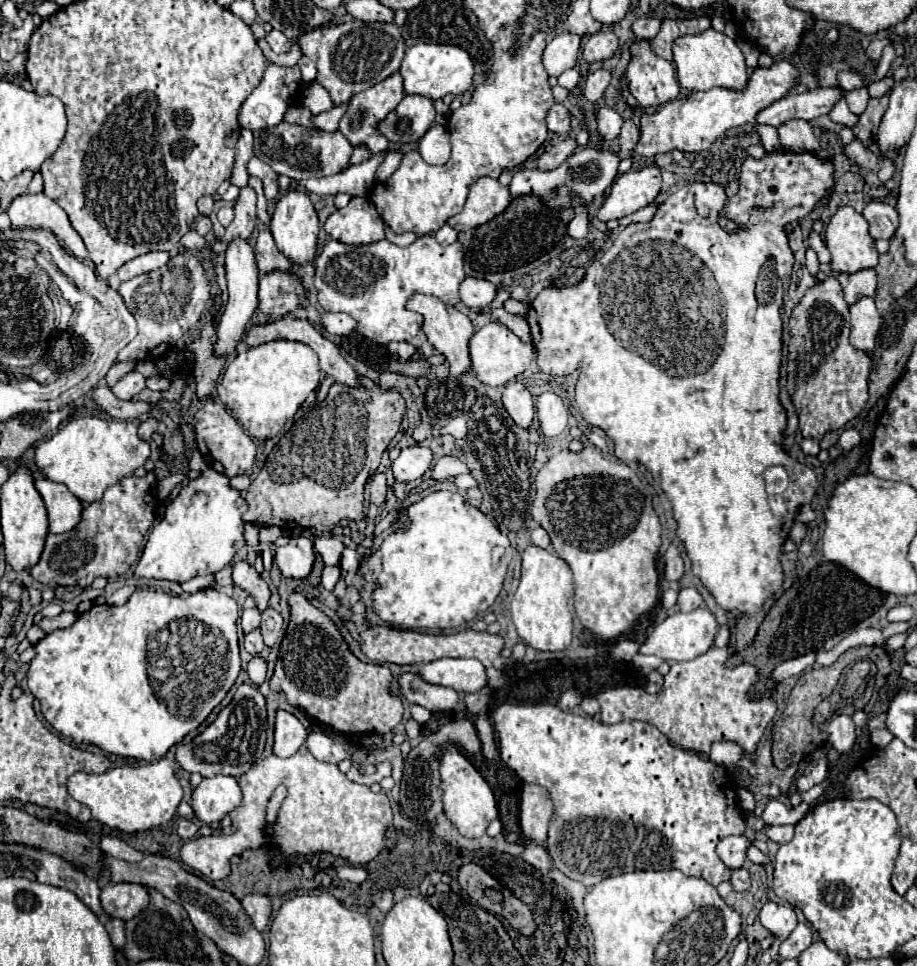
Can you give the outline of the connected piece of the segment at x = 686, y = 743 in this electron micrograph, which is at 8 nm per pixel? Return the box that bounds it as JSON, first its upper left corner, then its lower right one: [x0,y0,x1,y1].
[596,647,776,753]

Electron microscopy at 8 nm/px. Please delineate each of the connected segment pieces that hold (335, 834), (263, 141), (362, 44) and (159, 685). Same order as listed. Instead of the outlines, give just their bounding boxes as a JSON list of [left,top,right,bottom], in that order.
[[180,747,392,879],[254,121,352,179],[298,21,406,105],[28,589,241,761]]

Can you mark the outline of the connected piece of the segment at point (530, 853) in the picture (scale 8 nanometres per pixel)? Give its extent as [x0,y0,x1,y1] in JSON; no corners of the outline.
[522,845,552,873]

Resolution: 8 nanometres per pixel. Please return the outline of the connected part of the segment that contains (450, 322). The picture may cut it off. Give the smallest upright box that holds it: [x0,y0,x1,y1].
[406,293,474,375]

